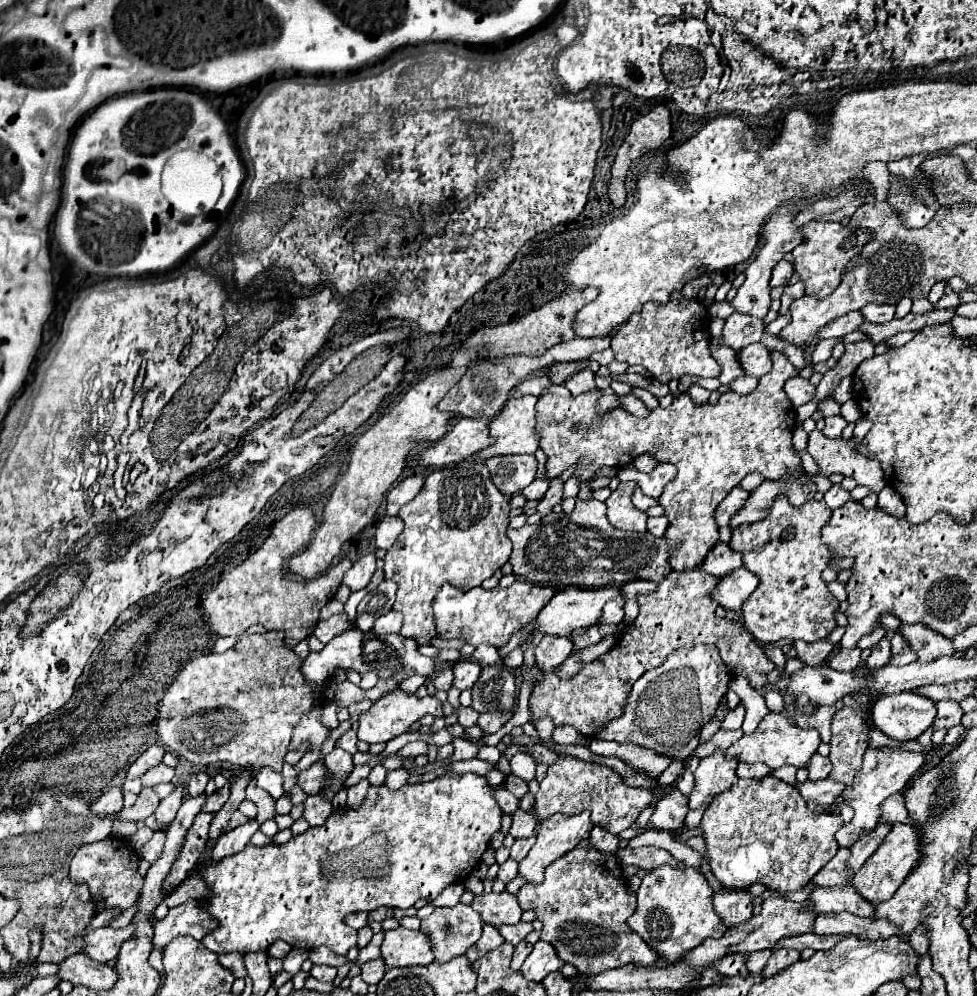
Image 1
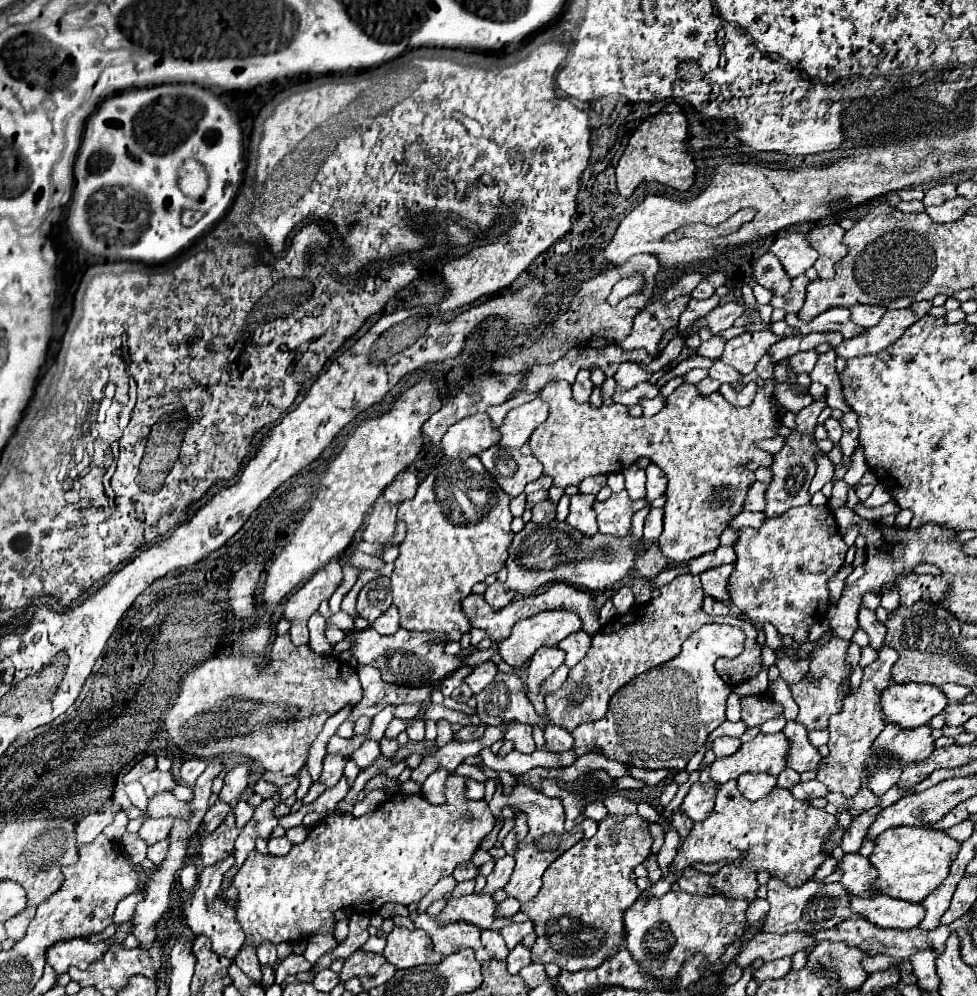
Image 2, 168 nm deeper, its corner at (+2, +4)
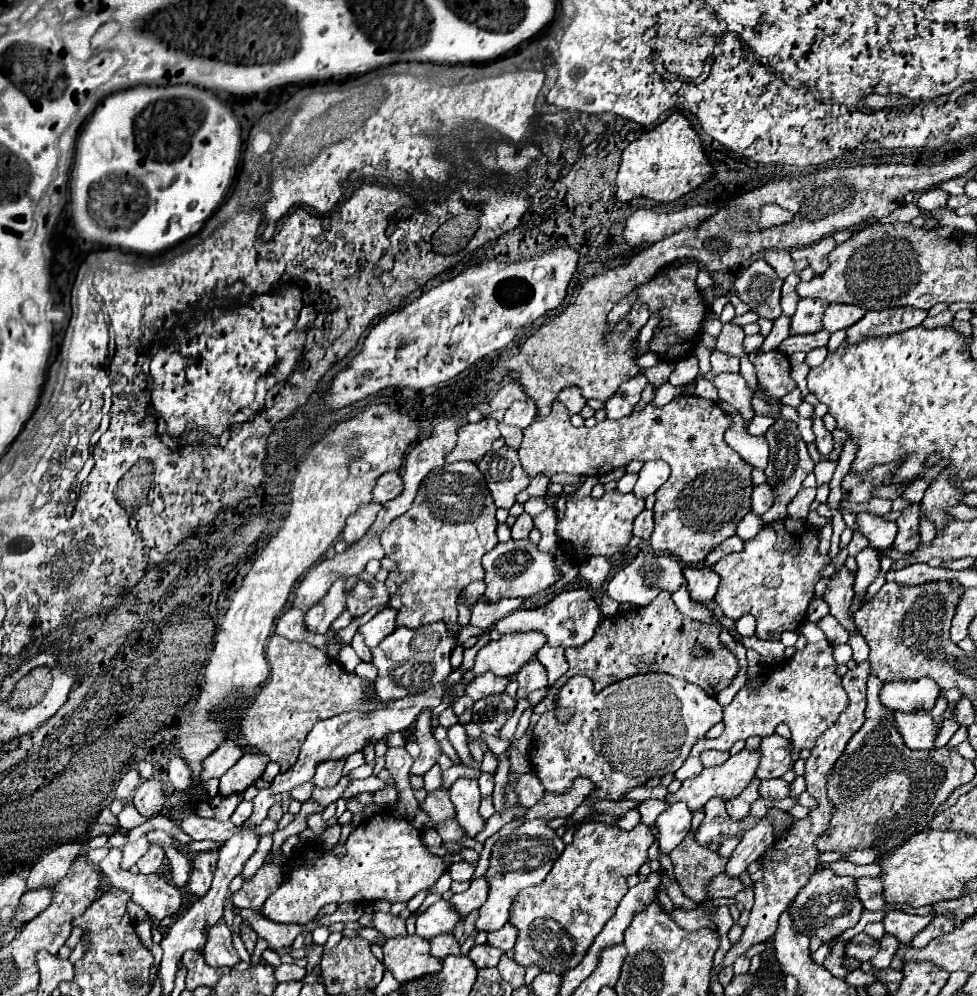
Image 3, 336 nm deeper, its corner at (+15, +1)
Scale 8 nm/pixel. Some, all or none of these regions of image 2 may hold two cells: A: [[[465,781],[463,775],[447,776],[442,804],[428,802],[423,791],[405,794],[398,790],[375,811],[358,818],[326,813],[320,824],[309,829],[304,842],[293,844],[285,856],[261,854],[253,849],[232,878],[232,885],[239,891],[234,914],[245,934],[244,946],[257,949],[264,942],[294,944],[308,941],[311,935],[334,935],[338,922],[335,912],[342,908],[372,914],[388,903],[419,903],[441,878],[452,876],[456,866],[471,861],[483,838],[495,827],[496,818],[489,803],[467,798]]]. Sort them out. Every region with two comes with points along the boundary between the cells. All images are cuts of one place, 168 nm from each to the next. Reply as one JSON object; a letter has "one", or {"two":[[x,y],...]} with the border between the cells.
{"A":"one"}

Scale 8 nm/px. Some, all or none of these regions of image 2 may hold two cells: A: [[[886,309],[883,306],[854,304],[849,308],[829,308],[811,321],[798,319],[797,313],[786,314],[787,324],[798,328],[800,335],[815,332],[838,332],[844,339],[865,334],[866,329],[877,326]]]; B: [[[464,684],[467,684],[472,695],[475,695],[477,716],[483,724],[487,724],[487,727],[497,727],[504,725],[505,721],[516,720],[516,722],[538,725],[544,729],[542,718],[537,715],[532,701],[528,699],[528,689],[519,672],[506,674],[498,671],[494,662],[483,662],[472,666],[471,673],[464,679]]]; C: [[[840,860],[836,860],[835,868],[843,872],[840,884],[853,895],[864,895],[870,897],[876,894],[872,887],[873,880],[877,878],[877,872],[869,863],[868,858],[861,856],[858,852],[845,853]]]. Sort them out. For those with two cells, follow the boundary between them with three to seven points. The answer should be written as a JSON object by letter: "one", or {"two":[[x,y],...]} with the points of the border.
{"A":{"two":[[849,308],[849,316],[858,325],[866,328]]},"B":{"two":[[497,670],[490,682],[475,695]]},"C":"one"}

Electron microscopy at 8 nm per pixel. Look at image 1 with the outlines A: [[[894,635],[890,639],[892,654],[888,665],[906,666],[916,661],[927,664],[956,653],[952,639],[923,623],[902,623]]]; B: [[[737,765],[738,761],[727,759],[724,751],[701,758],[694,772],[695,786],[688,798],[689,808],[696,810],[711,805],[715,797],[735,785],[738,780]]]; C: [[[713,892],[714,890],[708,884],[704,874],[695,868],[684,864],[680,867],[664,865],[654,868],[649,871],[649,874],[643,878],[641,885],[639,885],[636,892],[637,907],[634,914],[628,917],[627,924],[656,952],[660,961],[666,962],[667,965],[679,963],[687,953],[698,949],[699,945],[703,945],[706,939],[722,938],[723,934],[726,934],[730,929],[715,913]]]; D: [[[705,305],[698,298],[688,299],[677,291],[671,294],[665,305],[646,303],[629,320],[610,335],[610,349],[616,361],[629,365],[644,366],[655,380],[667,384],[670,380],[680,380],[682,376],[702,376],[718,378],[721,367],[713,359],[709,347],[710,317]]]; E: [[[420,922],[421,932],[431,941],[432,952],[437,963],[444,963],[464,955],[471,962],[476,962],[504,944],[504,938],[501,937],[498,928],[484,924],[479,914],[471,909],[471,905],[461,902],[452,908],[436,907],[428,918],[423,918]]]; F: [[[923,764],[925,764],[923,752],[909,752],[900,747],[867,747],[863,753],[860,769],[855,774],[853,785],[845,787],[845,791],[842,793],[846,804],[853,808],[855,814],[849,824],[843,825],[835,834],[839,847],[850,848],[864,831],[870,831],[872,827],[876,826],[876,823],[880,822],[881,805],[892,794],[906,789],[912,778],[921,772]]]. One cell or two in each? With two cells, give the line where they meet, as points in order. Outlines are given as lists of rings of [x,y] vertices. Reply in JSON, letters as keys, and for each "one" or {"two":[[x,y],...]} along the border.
{"A":{"two":[[898,630],[898,633],[906,641],[917,660]]},"B":"one","C":"one","D":"one","E":{"two":[[484,924],[481,928],[480,936],[465,952],[466,954]]},"F":"one"}

